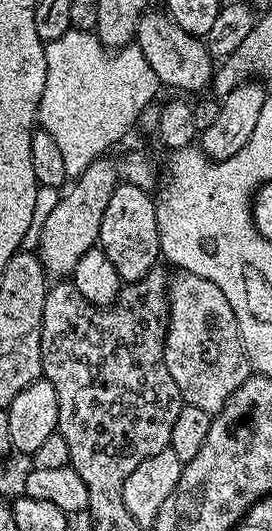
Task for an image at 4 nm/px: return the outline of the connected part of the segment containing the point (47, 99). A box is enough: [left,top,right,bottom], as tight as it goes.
[38,28,162,179]

